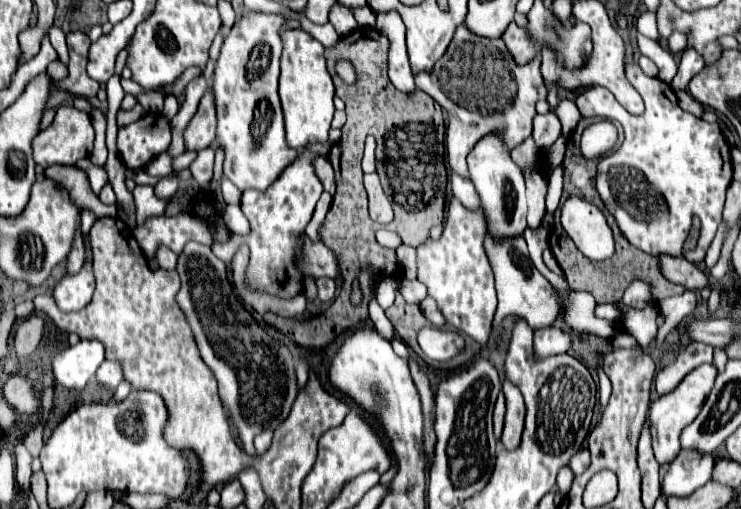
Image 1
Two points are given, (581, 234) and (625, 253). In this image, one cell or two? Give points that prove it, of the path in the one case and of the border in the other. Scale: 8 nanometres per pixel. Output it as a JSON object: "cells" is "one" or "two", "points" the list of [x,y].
{"cells":"two","points":[[563,227],[569,238],[576,244],[576,247],[588,259],[603,261],[608,260],[615,253],[615,239],[613,238],[612,228],[609,225]]}

